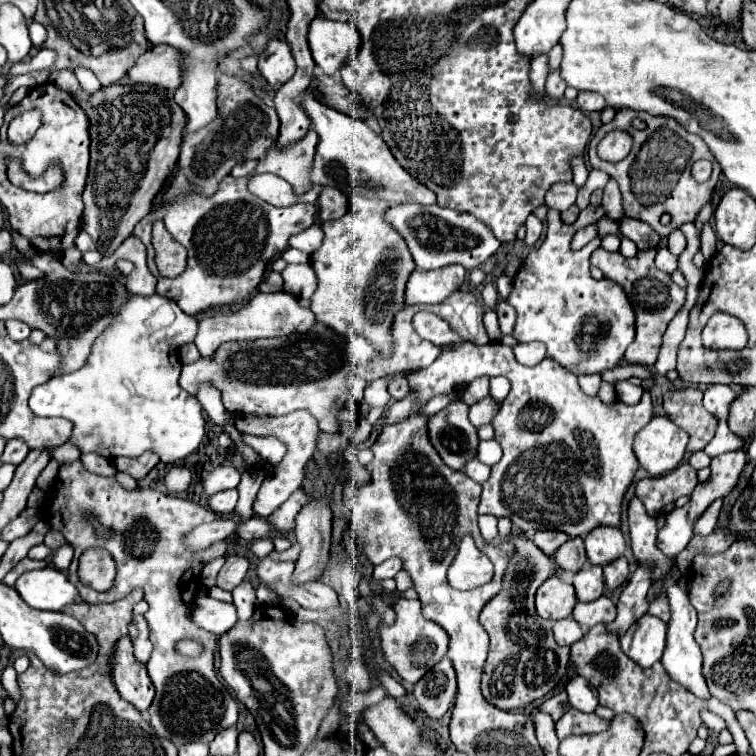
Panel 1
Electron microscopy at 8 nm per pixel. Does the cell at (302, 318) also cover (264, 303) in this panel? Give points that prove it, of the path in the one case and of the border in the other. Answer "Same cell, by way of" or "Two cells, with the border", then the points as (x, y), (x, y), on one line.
Same cell, by way of (284, 302)

